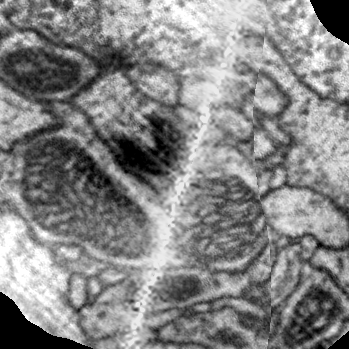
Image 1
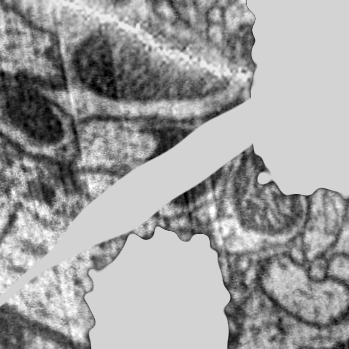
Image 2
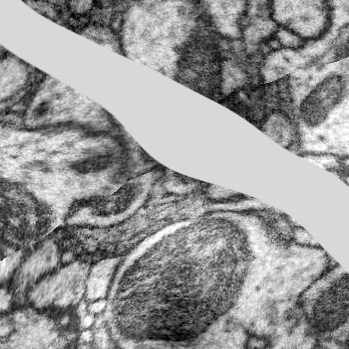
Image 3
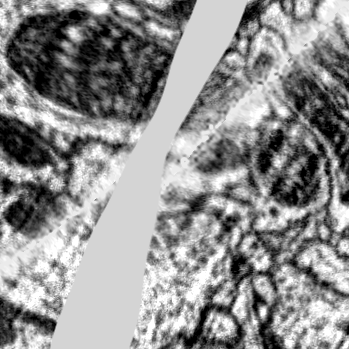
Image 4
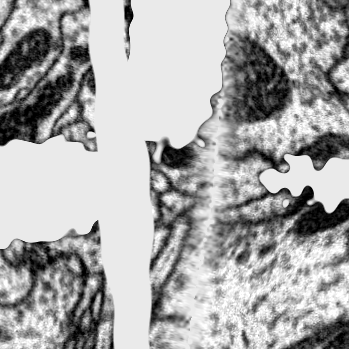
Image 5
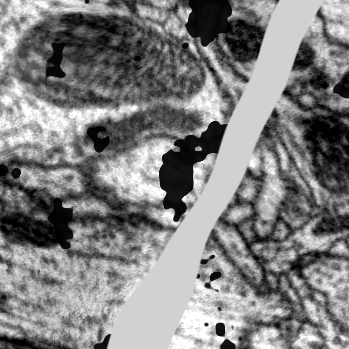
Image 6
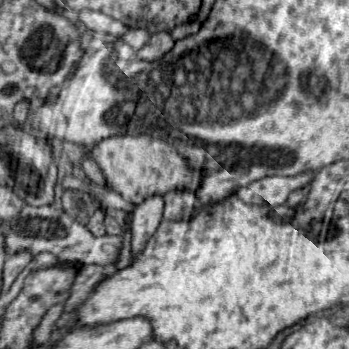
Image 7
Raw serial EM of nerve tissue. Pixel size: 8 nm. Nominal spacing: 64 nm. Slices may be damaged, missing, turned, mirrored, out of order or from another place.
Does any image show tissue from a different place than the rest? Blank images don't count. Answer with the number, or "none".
3

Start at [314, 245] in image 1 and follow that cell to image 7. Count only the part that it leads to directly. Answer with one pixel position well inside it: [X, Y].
[13, 266]

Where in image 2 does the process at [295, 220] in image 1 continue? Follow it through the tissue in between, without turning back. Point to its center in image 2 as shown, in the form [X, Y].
[321, 303]

